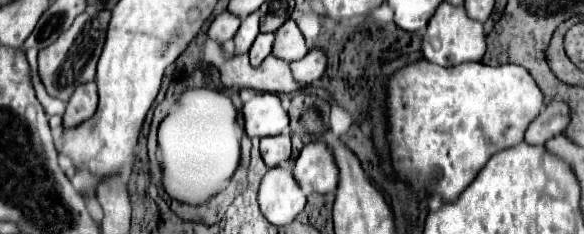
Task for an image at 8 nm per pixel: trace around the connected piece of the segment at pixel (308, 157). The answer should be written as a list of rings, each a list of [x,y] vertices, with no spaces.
[[[323,142],[307,144],[295,160],[293,178],[299,186],[311,186],[317,194],[327,194],[337,188],[337,166],[331,150]]]

